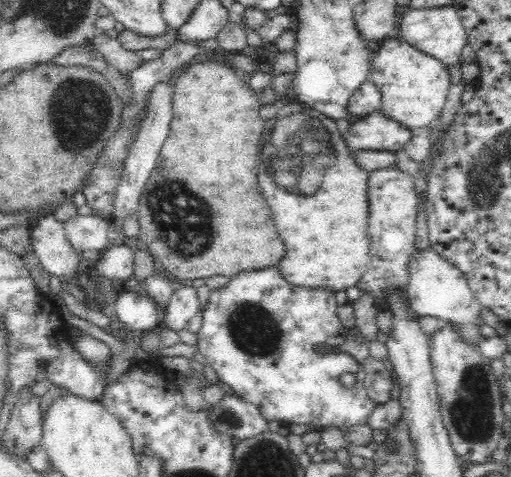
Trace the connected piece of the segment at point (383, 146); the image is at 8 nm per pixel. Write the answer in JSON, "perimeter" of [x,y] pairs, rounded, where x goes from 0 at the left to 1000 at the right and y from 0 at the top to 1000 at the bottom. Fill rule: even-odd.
{"perimeter":[[[742,231],[710,241],[663,277],[687,317],[783,317],[806,281],[806,273]]]}

